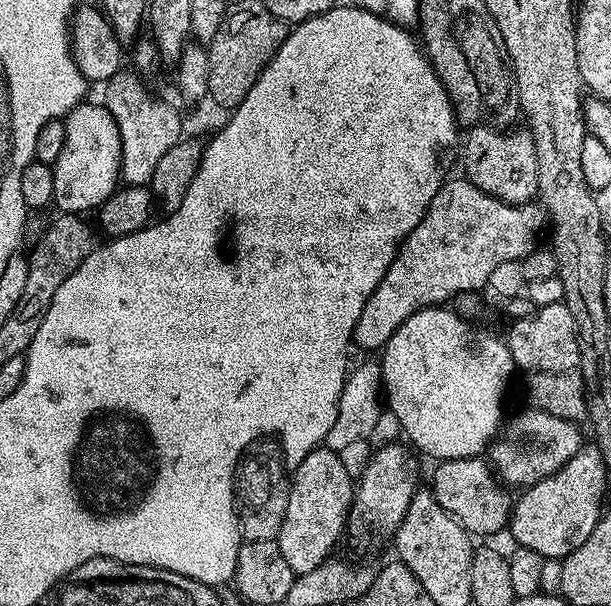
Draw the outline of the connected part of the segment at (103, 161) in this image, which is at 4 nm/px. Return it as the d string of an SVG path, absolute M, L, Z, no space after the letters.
M79 106L70 111L68 131L63 143L62 155L56 158L52 165L54 170L54 202L53 207L62 214L93 213L96 206L103 204L112 190L120 184L120 165L122 162L122 147L118 141L118 127L110 117L110 111L105 106L86 108Z

